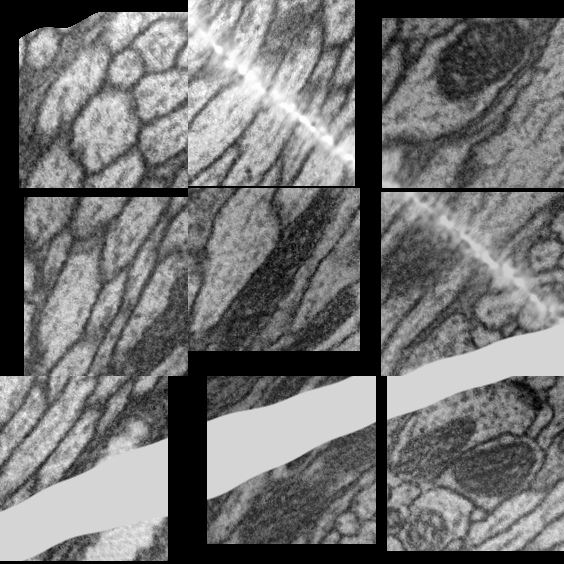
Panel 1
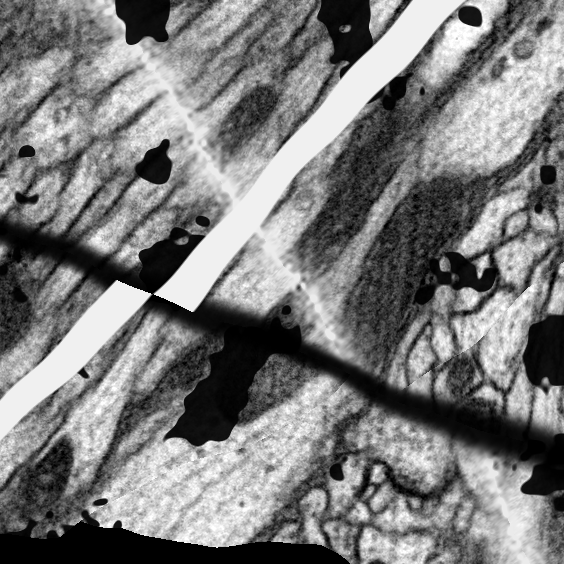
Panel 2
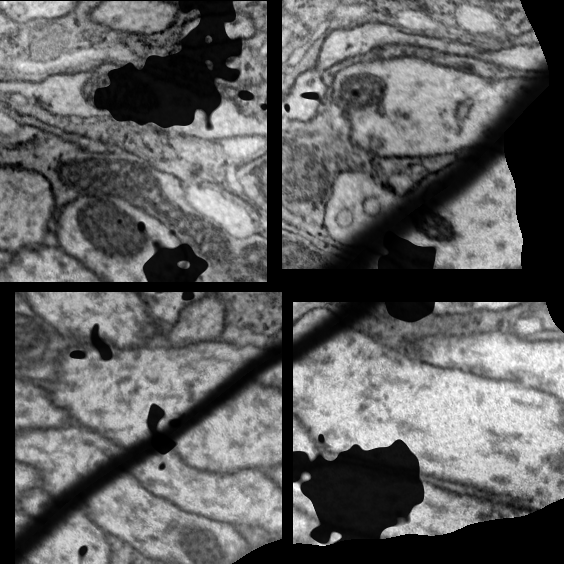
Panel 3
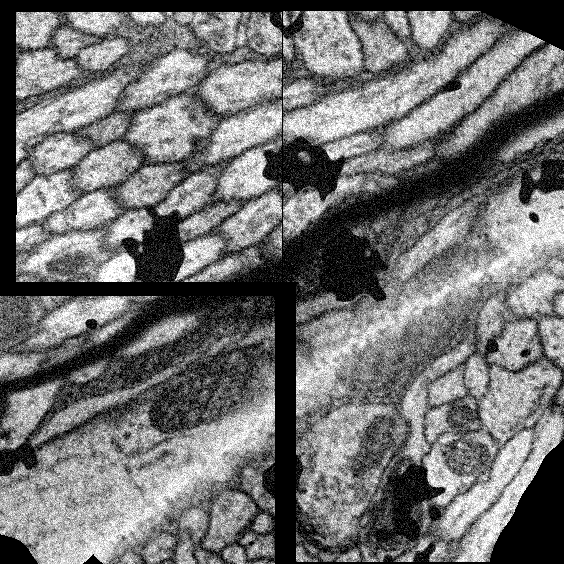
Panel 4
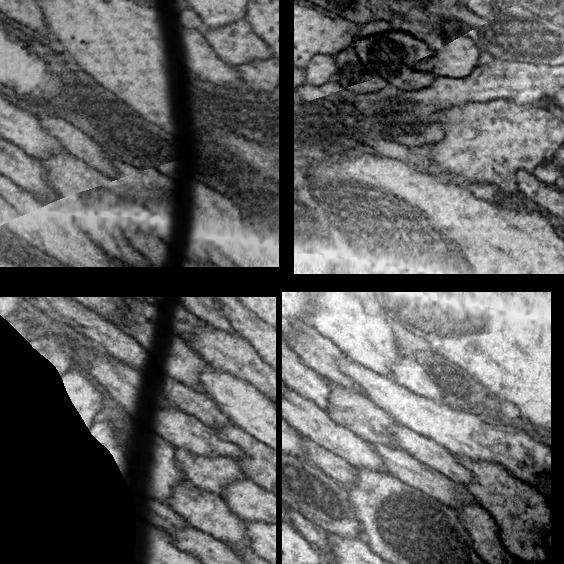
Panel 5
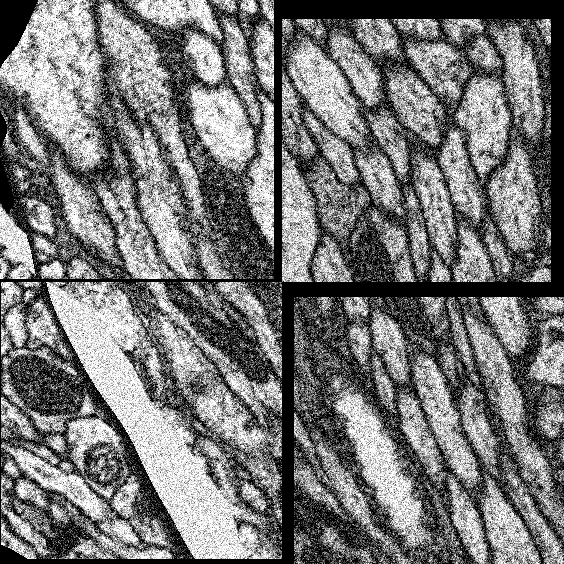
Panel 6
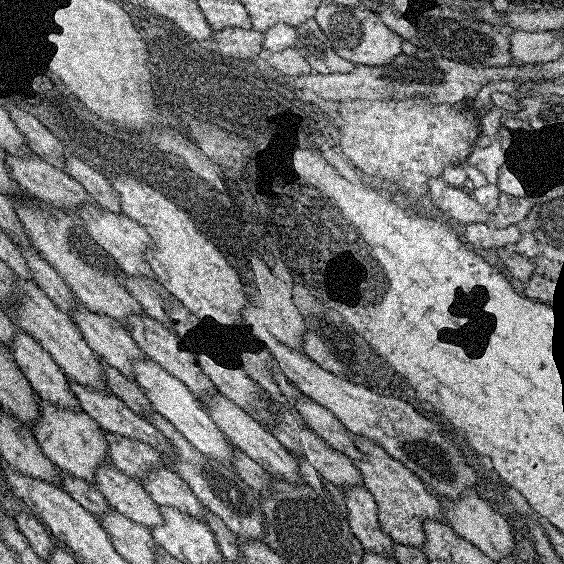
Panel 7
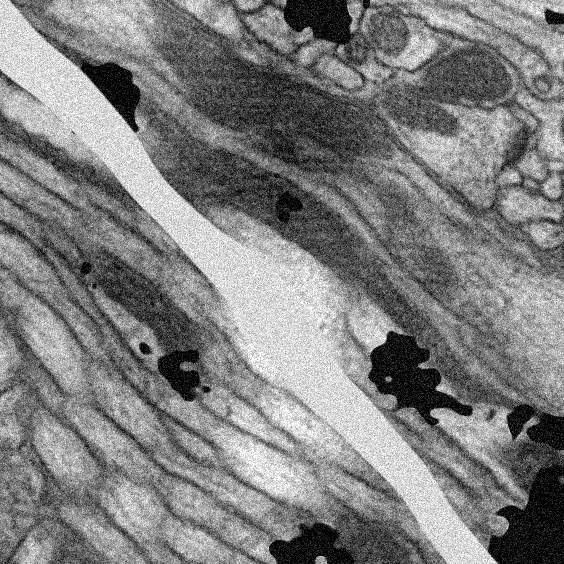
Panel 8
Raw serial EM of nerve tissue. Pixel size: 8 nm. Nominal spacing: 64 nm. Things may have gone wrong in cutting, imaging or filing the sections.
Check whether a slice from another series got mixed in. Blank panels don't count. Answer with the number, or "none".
3

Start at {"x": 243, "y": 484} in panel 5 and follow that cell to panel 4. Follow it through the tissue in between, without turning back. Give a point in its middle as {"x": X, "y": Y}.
{"x": 97, "y": 207}

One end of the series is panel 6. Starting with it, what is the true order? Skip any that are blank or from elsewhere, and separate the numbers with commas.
6, 1, 8, 4, 2, 7, 5

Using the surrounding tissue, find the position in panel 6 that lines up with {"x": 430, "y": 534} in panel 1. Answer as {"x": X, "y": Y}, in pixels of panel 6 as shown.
{"x": 97, "y": 464}

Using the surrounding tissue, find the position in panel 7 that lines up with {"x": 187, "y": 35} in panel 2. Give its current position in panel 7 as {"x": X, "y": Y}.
{"x": 17, "y": 316}

